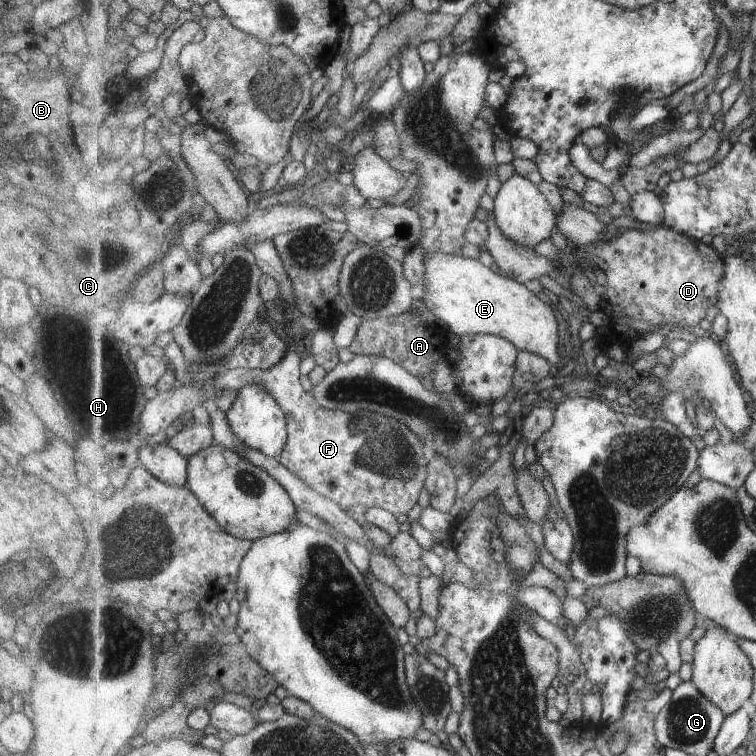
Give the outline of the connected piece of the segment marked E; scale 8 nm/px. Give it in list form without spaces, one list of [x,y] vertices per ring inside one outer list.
[[[431,252],[431,254],[424,256],[420,263],[420,267],[425,267],[424,284],[419,288],[421,289],[424,286],[424,297],[422,297],[422,300],[428,310],[446,323],[449,331],[452,331],[458,336],[465,336],[465,334],[495,334],[495,336],[503,336],[505,340],[512,342],[519,351],[527,351],[531,352],[531,354],[537,354],[537,356],[543,357],[553,366],[559,364],[559,358],[562,358],[559,354],[561,352],[559,349],[559,334],[561,340],[561,333],[559,333],[559,324],[557,324],[558,320],[556,318],[557,315],[555,314],[556,308],[555,306],[546,304],[543,300],[539,300],[537,294],[533,294],[533,292],[527,290],[524,283],[520,283],[517,279],[509,278],[501,272],[493,272],[490,267],[484,266],[478,260],[466,258],[462,255],[451,256],[450,254],[443,254],[443,252]]]

